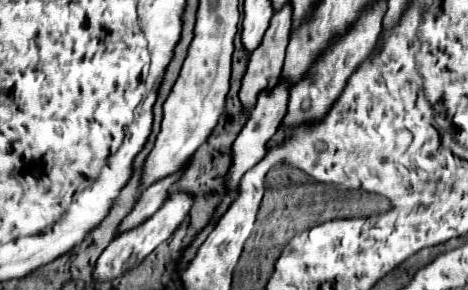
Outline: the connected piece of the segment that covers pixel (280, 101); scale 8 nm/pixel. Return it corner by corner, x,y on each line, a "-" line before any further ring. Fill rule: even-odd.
280,77
280,83
278,83
276,87
272,87
270,91
262,91
262,93
258,95
258,101
256,101
254,109
250,111
250,119
246,121
242,133
240,133
238,139
234,141
234,147
232,147
232,169
230,169
230,179
228,179
228,183
230,183
230,195
226,195
222,207
218,207
218,215
214,215
214,223
210,223
210,231
214,229
218,217
228,209
228,205
230,205
232,199
236,197
236,187
238,187
238,181
242,179
242,175
244,175
248,169
252,169
252,167
266,155
266,143
272,139
272,135
276,133
278,125
282,123
282,119
284,119
284,115
286,115
288,97
290,97
290,83
288,83
284,77

